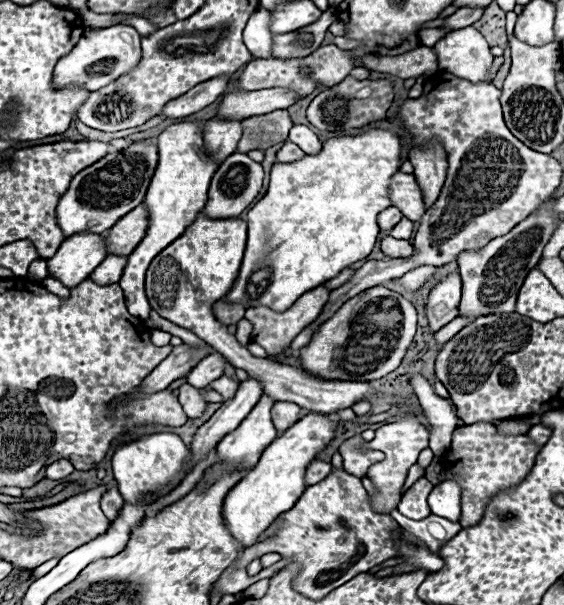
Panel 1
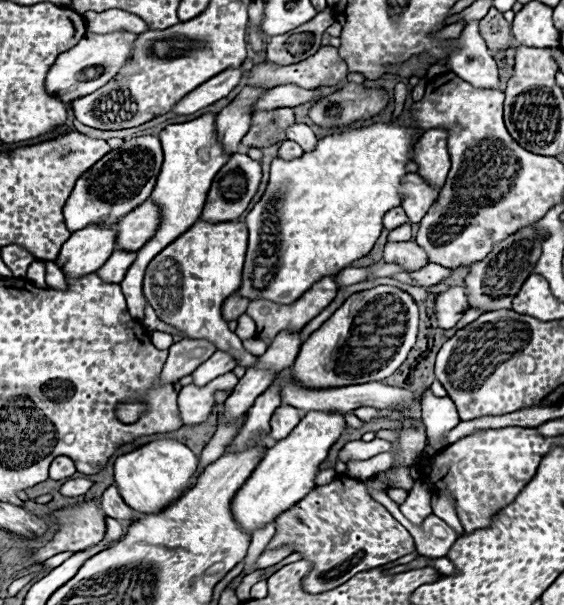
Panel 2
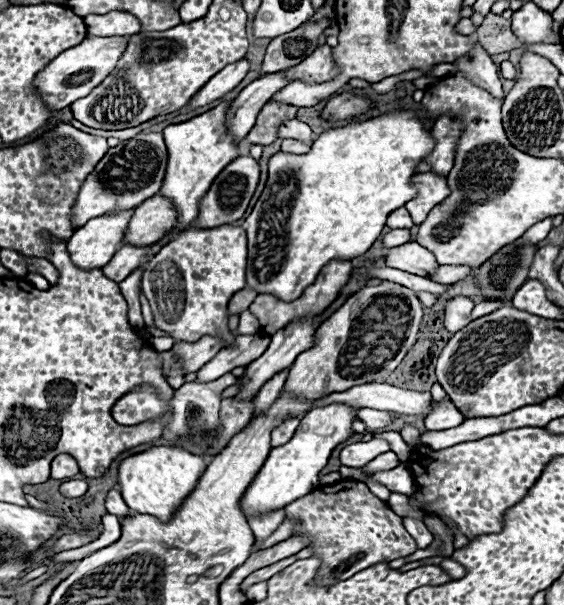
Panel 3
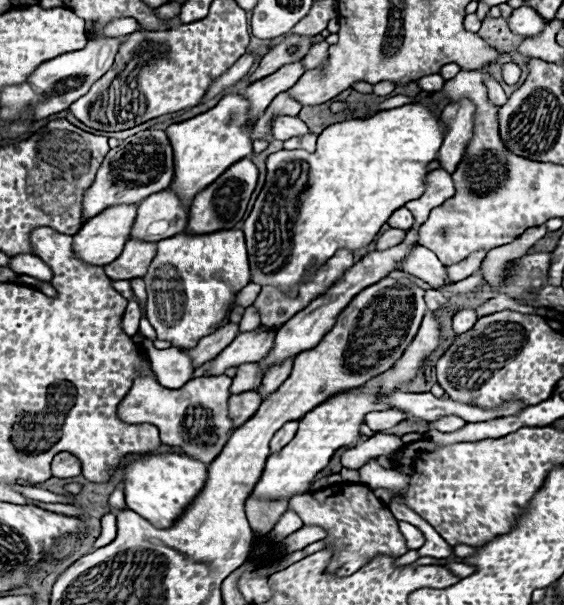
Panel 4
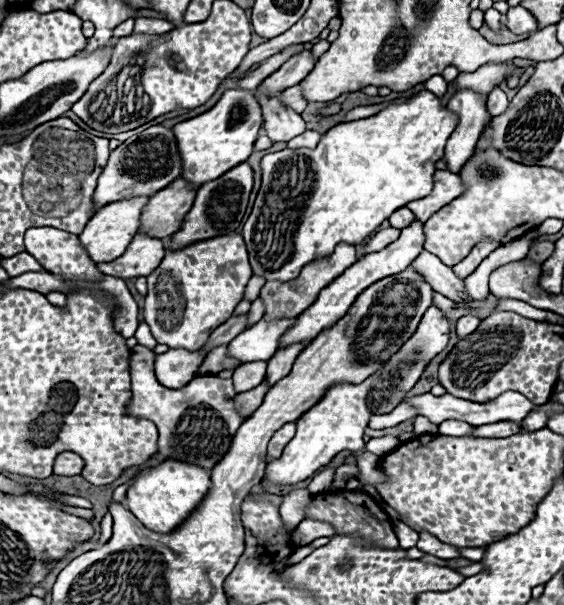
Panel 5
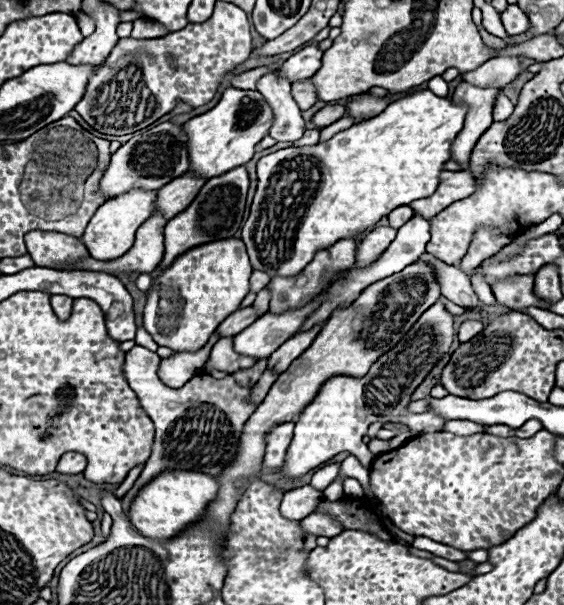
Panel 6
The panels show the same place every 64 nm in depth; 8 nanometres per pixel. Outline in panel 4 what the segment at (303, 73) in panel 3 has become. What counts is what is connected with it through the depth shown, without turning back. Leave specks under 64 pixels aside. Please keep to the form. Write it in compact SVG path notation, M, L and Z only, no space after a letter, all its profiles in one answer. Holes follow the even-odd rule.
M320 42L320 44L314 44L308 52L308 56L304 56L304 68L306 70L314 70L314 68L324 68L328 60L328 44L326 42Z

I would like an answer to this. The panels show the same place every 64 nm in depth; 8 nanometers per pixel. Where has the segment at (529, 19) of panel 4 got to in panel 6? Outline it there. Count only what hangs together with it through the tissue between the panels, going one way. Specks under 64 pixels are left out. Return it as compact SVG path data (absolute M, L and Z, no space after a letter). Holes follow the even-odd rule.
M510 4L500 16L502 16L502 24L504 24L504 28L510 36L516 36L516 34L522 34L522 32L530 30L528 16L516 4Z

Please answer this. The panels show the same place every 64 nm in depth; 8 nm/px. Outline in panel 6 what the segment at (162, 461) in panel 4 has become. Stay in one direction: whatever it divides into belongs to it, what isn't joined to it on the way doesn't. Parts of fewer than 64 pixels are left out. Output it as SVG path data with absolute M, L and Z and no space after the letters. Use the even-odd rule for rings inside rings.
M164 470L144 484L130 504L130 518L136 530L152 540L168 540L178 536L186 526L196 522L210 500L216 498L218 484L212 476L194 470Z

